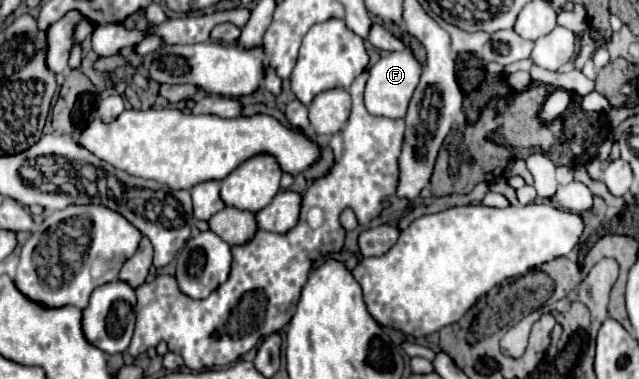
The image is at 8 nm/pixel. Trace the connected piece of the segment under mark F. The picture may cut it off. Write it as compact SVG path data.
M395 51L383 55L375 65L369 67L369 79L365 87L365 107L371 115L379 117L405 117L411 95L419 83L421 65L411 51Z

